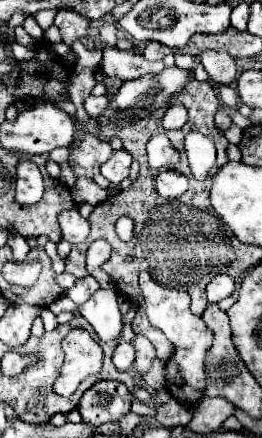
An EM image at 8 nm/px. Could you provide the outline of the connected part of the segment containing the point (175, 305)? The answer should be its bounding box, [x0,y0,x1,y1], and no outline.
[139,273,211,407]

